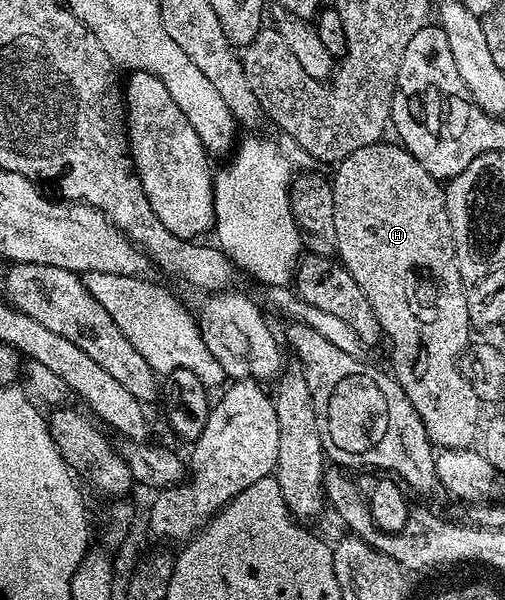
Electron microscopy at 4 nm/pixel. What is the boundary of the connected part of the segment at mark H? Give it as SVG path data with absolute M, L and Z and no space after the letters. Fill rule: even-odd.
M387 141L375 142L372 145L365 145L350 153L344 161L337 163L334 178L331 179L331 190L333 192L333 219L336 225L337 244L335 251L341 265L349 272L354 280L365 292L366 298L372 304L373 311L376 312L378 323L381 324L383 337L390 342L390 358L392 360L392 376L397 379L404 396L416 408L420 420L424 424L426 434L430 437L431 443L435 447L443 450L468 450L471 449L480 438L480 431L484 426L482 414L482 402L476 396L476 389L466 378L461 368L461 359L469 349L471 340L470 333L470 313L468 312L467 297L464 296L463 281L460 279L459 264L456 260L455 242L452 236L451 221L448 220L446 194L443 185L431 176L414 154L410 154L405 147Z

